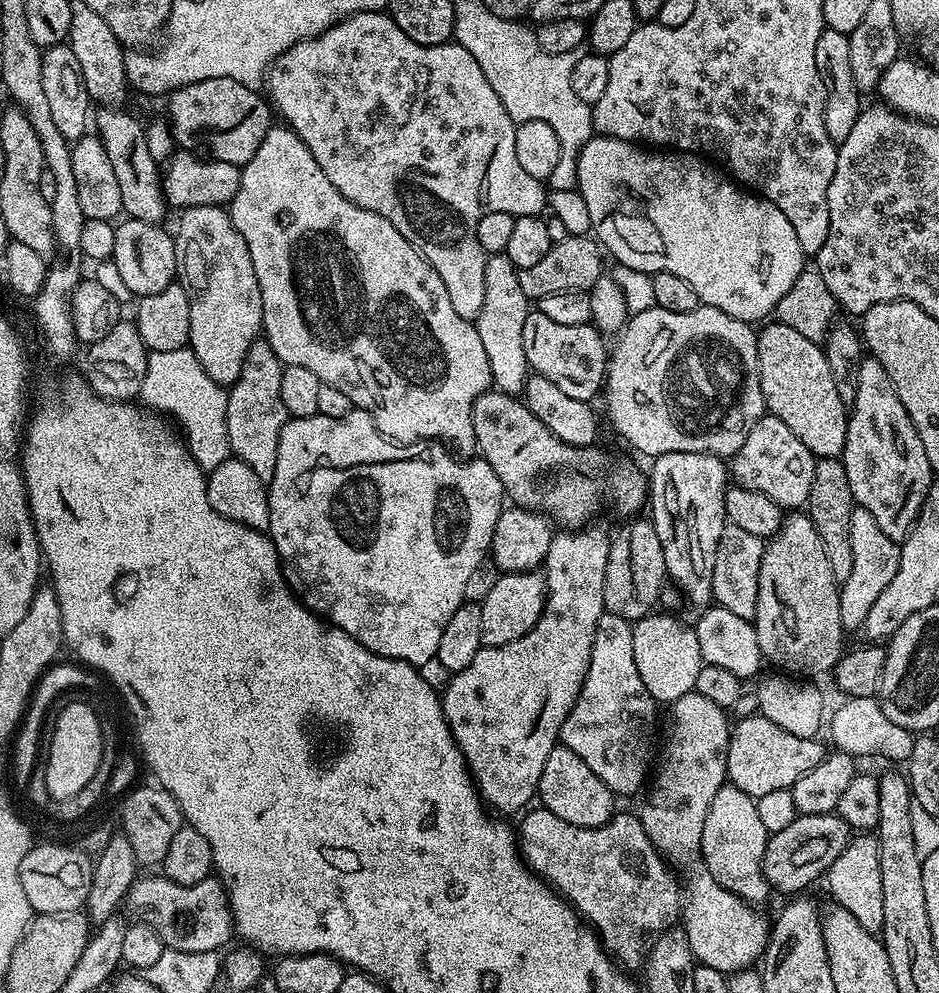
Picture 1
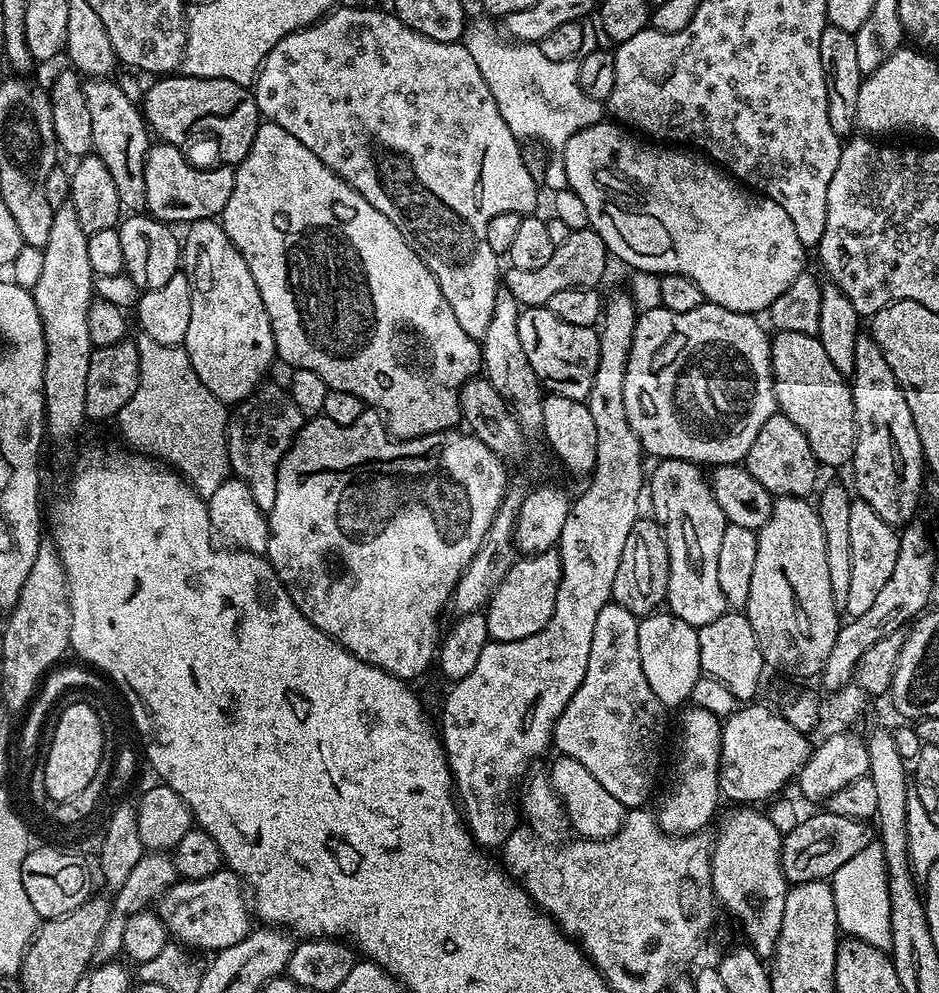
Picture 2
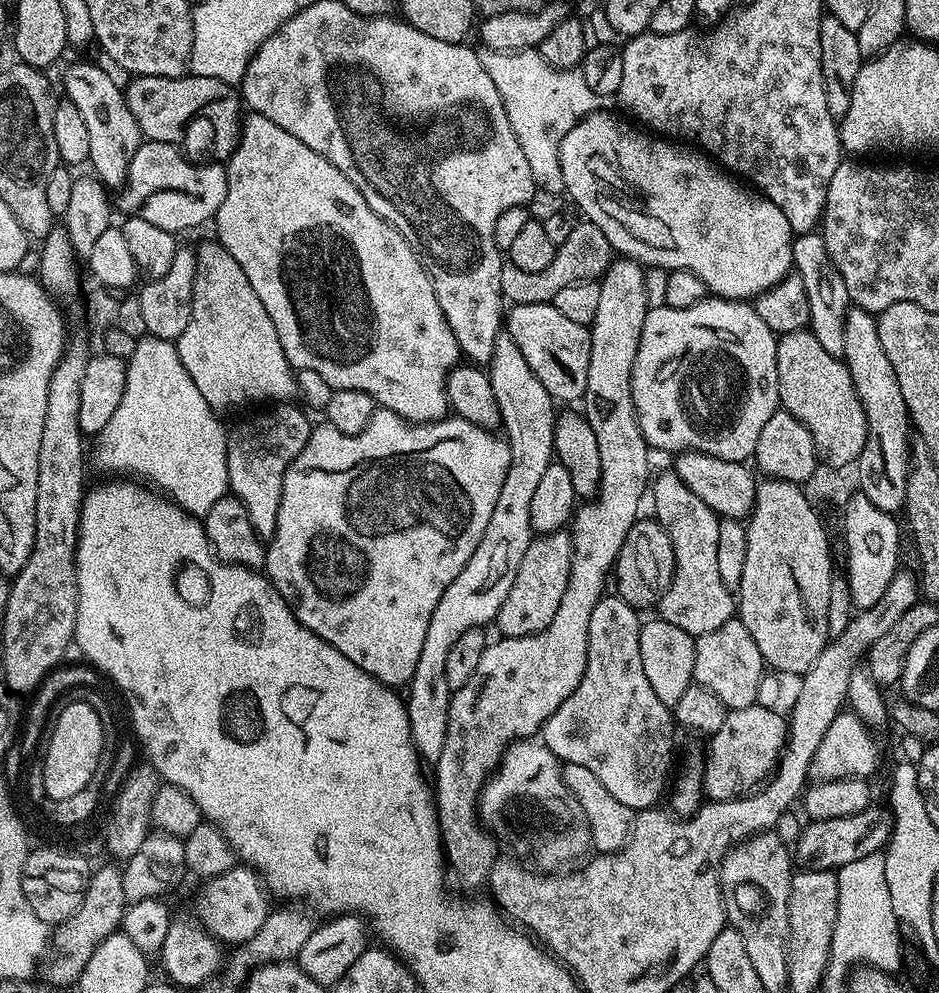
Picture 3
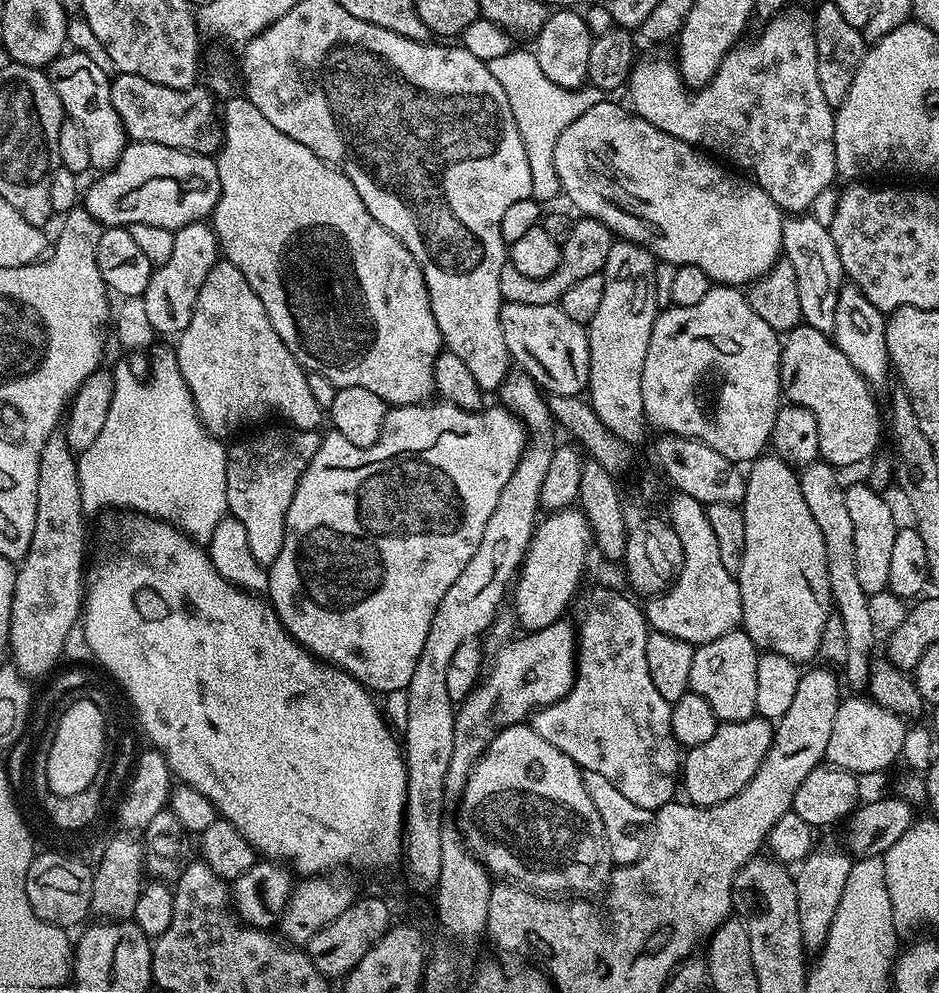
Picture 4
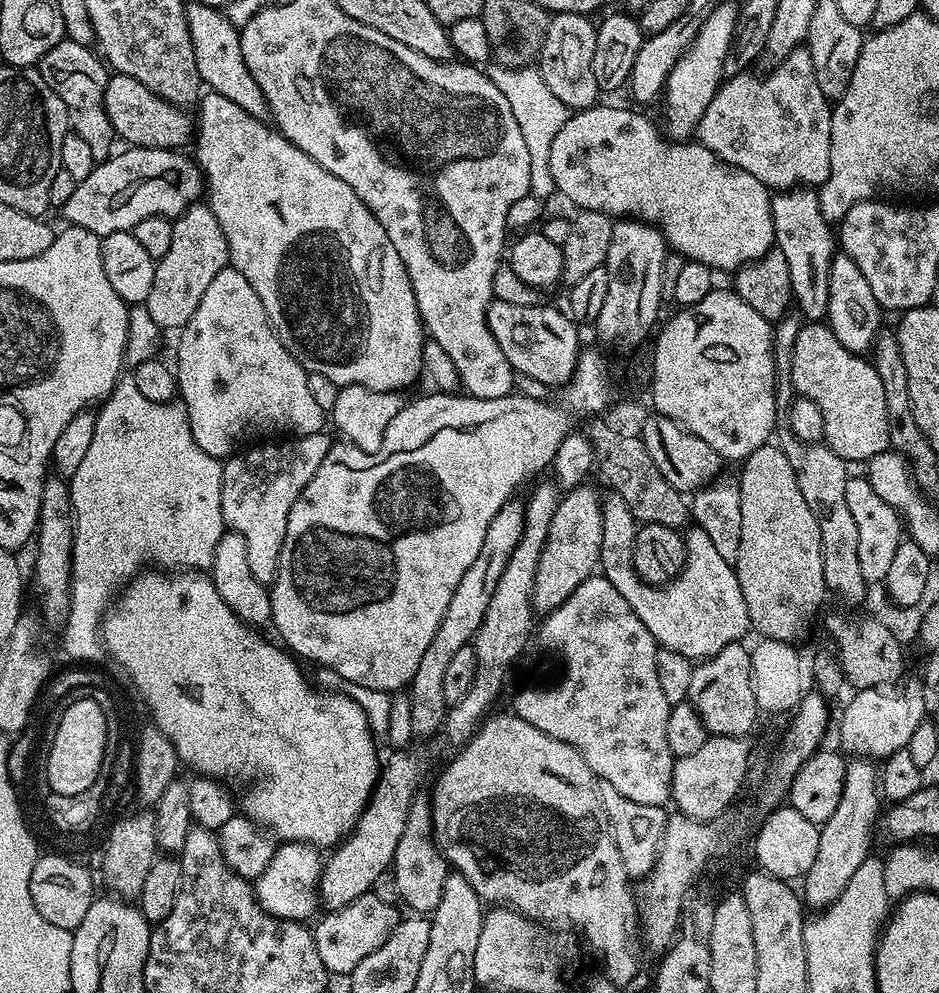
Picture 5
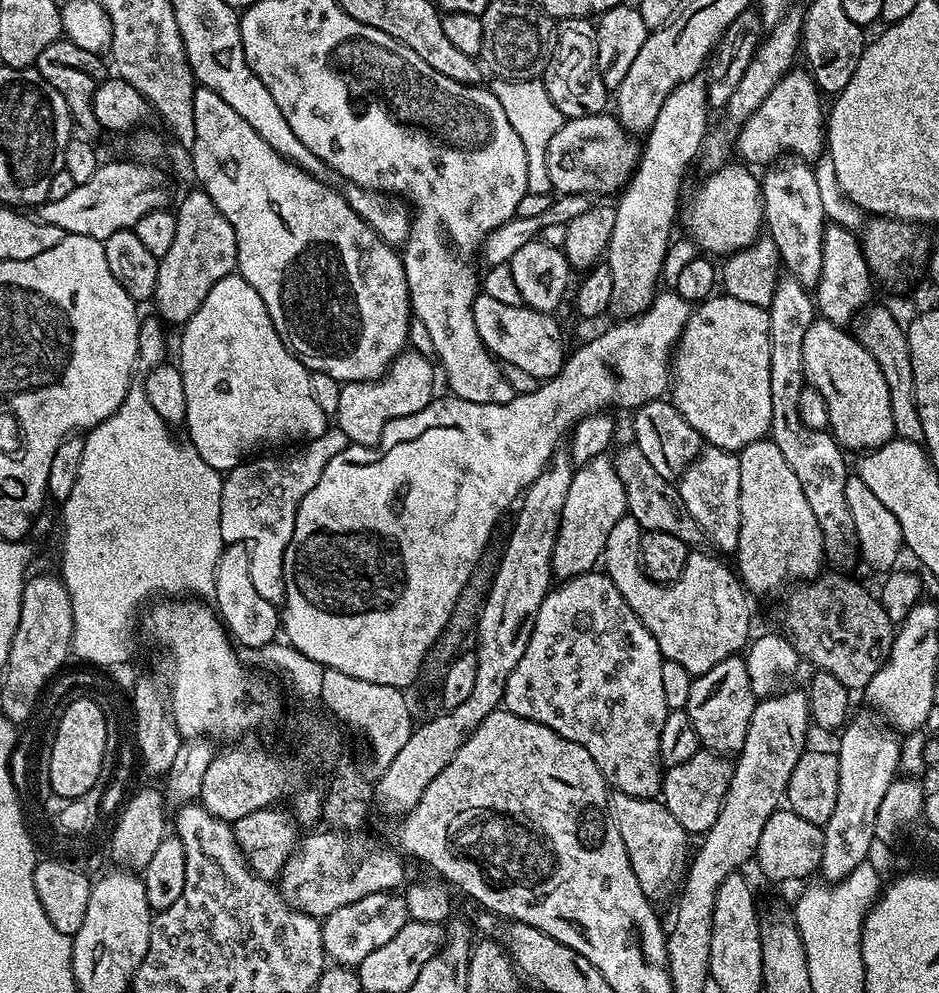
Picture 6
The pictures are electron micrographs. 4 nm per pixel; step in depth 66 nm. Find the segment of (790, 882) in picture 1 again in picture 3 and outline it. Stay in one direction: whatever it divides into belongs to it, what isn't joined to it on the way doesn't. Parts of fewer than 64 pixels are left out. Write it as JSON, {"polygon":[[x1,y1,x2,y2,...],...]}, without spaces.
{"polygon":[[870,806,858,814,842,818,814,820,803,825,799,839,794,844,794,856,801,865,810,868,838,870,850,862,866,858,866,854,881,851,892,836,892,813,887,807]]}

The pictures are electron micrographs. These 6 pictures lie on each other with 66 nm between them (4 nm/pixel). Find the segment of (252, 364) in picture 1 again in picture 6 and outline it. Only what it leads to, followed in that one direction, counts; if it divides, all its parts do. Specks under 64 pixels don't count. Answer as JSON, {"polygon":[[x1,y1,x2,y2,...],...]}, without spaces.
{"polygon":[[330,426,322,435,297,447,289,456,280,454,264,454,259,458,245,459,236,468,232,468,224,477,222,498,220,499,220,521,222,522,222,538,225,545,246,544,250,554,250,578,254,582,254,590,266,598,266,602,280,606,284,603,284,555,286,546,290,546,290,538,294,534,294,518,302,498,318,486,318,478,322,478,322,470,326,470,326,462,334,458,334,454,342,454,348,448,346,434,335,426]]}

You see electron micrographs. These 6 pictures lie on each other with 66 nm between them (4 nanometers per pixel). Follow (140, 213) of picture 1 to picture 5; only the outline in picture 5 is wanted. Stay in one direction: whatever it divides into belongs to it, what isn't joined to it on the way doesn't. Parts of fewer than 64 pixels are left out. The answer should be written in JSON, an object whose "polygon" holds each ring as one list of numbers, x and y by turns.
{"polygon":[[76,38,61,40,58,46,54,46,54,50,50,50,41,58,38,70,50,90,54,90,58,98,62,98,68,111,71,131,76,132,78,138,83,138,88,143,90,150,94,150,94,158,99,162,113,155,112,140,117,139,104,105,106,64,96,52,92,53,86,45,79,44,80,42]]}

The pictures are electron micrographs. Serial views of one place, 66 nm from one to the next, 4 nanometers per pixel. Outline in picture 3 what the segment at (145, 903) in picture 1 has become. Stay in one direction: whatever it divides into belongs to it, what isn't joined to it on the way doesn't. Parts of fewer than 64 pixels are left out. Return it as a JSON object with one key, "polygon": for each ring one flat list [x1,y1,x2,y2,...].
{"polygon":[[237,866,226,870,226,874,218,874,213,880,207,881,205,888,208,889,196,900,195,915,221,945,239,946,258,934,270,911,270,896,260,873,247,866]]}

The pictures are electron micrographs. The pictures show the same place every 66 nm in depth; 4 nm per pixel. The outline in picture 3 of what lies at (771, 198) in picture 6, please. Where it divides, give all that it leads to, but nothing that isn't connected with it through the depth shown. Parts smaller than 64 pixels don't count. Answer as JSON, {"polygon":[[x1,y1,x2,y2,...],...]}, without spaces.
{"polygon":[[819,231,805,232,793,239,792,267,802,278,802,286,806,286,806,302,810,302,808,328,830,354,843,357,846,350,846,314,850,301,846,282,842,282,842,274,838,274]]}

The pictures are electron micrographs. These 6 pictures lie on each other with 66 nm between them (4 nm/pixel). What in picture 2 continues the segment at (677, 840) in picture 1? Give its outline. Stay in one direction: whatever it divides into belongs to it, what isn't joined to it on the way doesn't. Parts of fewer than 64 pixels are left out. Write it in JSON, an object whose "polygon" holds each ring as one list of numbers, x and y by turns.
{"polygon":[[688,706,679,713,680,733,676,736,676,753,672,756,672,773,668,785,661,787,660,801,654,807,660,829,669,834,687,834,707,829,708,822,722,804,720,795,720,747,722,746,721,717]]}

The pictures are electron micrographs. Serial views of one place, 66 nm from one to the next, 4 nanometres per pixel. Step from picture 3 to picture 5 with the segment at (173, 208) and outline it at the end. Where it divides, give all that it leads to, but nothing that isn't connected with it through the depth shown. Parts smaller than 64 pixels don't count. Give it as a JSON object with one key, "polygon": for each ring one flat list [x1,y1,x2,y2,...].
{"polygon":[[131,146,123,150,99,161,92,173,77,183,62,209,71,227,85,228,101,238,115,232,130,232,142,218,181,216,205,195,206,177,195,159,187,160,183,151]]}

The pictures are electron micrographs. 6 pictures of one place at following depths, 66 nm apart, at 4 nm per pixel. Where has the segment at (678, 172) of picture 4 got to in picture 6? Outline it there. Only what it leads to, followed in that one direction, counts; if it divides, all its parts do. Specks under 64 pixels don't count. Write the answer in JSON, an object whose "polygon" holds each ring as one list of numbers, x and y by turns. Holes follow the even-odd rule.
{"polygon":[[612,114,565,119,558,134,550,138,550,150,546,150,546,170,550,170,553,189,560,194,619,193,631,180,641,154,638,144,628,136,629,129],[729,162,723,168,707,173,709,176,701,182,696,197,689,202,688,209,686,204,682,212,682,222,684,218,684,224,688,227,687,235,697,249,708,254,717,252,720,258,724,258,750,246,761,235,764,204,760,200,760,180,752,172,755,171,749,170,743,163]]}

